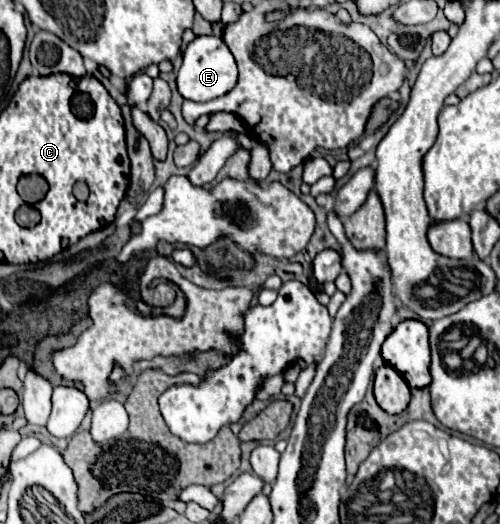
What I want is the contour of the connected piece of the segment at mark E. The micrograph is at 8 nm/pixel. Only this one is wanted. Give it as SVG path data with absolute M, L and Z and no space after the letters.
M196 36L182 54L182 66L178 70L178 92L194 102L208 102L230 92L236 84L236 62L228 46L218 36Z

